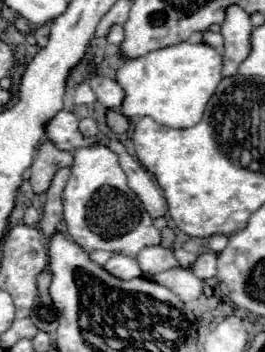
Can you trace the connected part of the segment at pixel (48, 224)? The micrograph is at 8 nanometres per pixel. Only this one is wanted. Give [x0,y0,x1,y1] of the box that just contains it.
[40,168,70,238]

